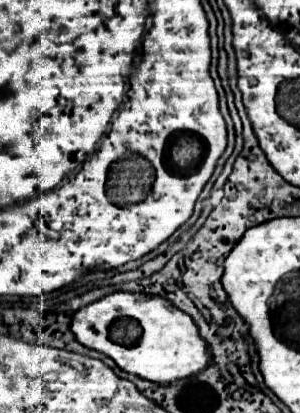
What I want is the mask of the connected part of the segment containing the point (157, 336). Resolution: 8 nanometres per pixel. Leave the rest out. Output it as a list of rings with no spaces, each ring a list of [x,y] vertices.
[[[123,291],[109,293],[89,303],[87,307],[81,307],[71,319],[71,331],[81,345],[109,355],[123,371],[139,375],[141,379],[149,379],[153,383],[173,383],[173,381],[185,379],[205,369],[211,361],[207,345],[199,337],[199,331],[193,319],[187,313],[173,307],[163,297],[141,297],[141,293],[123,293]]]

